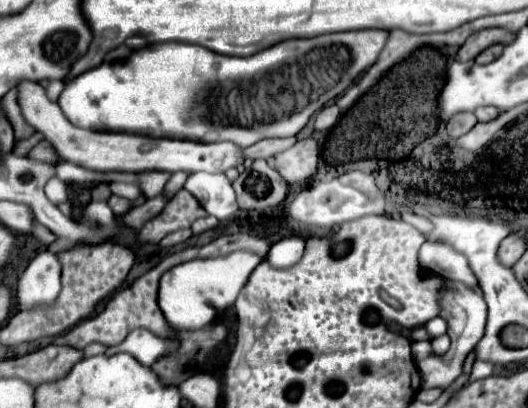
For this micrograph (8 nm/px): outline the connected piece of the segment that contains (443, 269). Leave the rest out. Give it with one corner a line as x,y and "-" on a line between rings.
425,241
419,249
419,263
441,277
463,281
465,285
477,285
475,275
471,273
467,259
461,253
455,253
453,249
447,249
447,245
437,245

